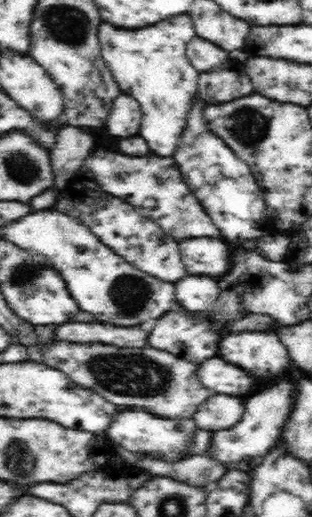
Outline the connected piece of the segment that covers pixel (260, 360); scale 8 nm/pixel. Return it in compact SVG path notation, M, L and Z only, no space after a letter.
M242 330L229 332L219 340L219 358L237 364L241 368L245 368L247 372L253 372L253 375L259 376L258 380L265 378L275 378L279 374L283 374L289 366L289 354L285 344L279 340L277 333L267 334L267 332L253 332L250 330Z

